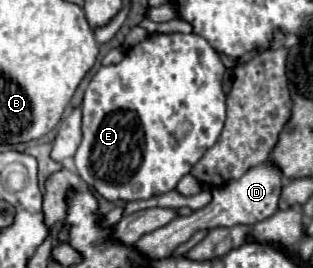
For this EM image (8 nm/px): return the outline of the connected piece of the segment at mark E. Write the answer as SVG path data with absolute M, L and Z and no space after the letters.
M175 32L175 34L151 34L143 42L133 46L119 64L101 66L99 72L89 82L89 86L85 90L83 104L81 104L81 108L83 108L83 140L81 140L77 154L75 154L75 166L77 166L79 176L89 186L93 186L93 190L97 194L101 194L107 200L147 200L151 196L175 190L177 182L185 174L189 174L189 170L195 166L195 162L205 154L207 148L213 146L213 142L219 138L219 134L223 130L223 122L225 122L225 94L221 88L223 74L225 74L225 66L223 66L219 54L209 46L209 42L205 42L205 38L201 38L195 32L193 34L179 34L179 32Z

